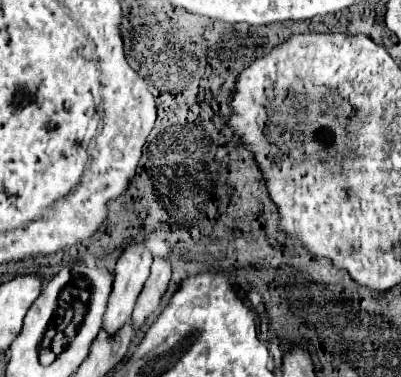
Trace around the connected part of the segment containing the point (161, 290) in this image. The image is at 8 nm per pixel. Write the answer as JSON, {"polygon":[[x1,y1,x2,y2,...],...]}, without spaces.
{"polygon":[[156,257,150,269,150,277,138,297,134,315,132,315,132,327,140,329,144,325,144,321,158,309,166,289,170,283,170,263,166,259]]}

